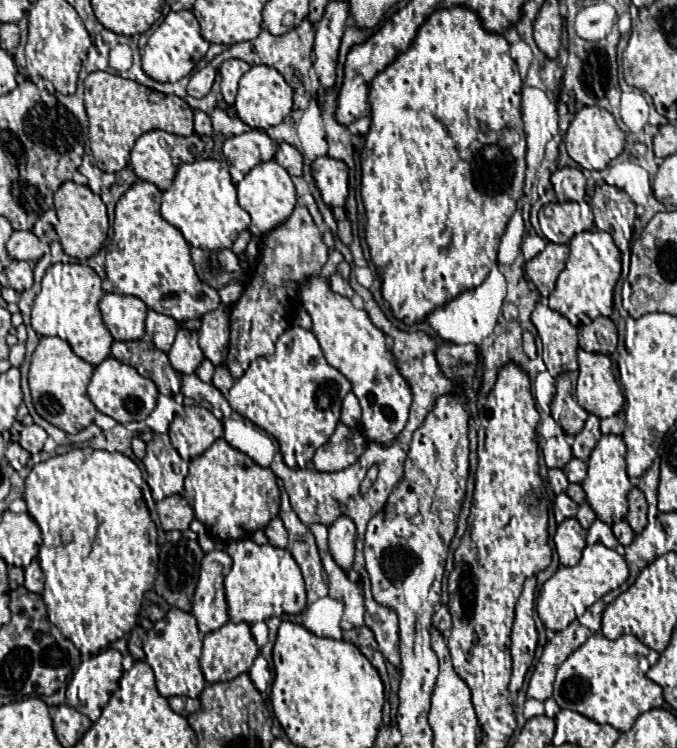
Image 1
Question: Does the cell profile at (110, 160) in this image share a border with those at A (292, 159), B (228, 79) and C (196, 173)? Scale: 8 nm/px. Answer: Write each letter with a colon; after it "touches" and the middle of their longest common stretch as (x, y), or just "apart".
A: apart
B: apart
C: apart

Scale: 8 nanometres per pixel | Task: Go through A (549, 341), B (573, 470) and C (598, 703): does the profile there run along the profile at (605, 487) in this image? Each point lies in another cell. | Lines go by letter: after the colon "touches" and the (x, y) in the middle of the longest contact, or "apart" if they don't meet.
A: apart
B: touches (586, 473)
C: apart

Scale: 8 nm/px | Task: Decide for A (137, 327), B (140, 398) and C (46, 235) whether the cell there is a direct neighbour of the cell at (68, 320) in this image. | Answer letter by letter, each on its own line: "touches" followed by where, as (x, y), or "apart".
A: touches (102, 320)
B: touches (102, 360)
C: apart

